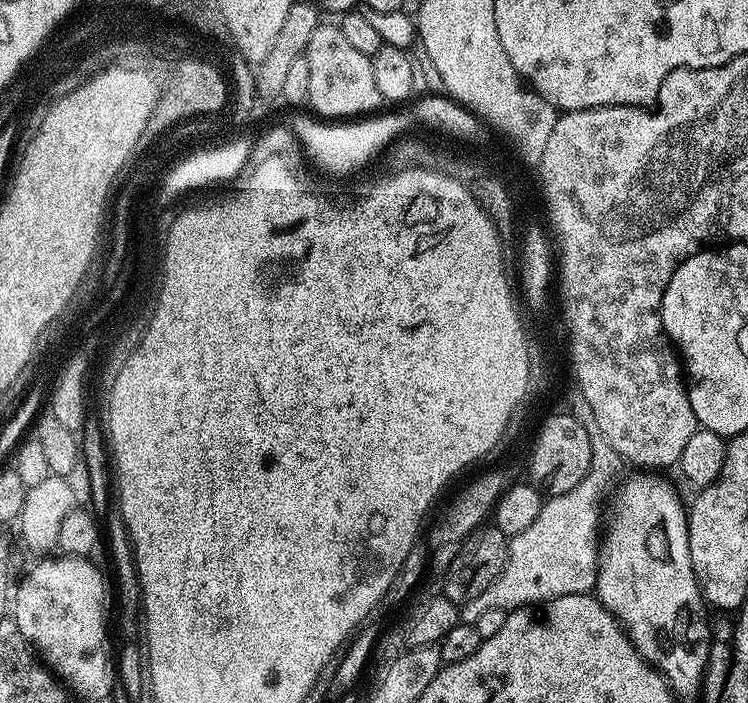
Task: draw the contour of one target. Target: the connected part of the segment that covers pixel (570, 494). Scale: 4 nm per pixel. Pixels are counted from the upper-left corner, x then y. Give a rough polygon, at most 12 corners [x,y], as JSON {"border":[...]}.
{"border":[[593,435],[588,473],[509,539],[502,574],[463,605],[512,612],[591,593],[622,457]]}

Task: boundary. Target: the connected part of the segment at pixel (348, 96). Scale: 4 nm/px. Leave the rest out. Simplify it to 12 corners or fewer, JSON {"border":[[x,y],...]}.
{"border":[[335,24],[310,34],[307,107],[360,118],[381,107],[372,57]]}

